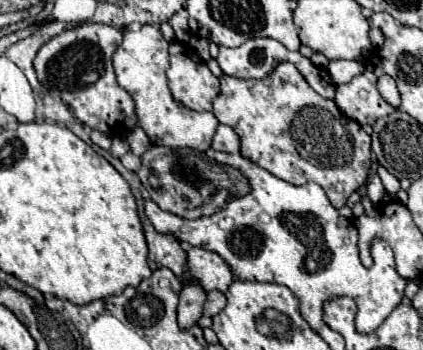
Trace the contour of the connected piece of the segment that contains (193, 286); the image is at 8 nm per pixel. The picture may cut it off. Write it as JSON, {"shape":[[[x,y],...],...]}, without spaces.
{"shape":[[[189,278],[183,284],[183,290],[179,294],[179,306],[177,306],[177,322],[179,322],[181,330],[187,330],[197,324],[197,320],[203,314],[205,298],[207,298],[207,294],[195,278]]]}

